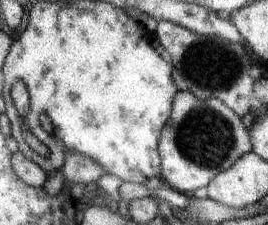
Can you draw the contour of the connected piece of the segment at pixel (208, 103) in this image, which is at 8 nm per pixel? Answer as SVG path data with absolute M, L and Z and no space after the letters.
M185 90L174 93L157 148L163 185L186 195L208 185L214 175L228 169L241 155L250 152L252 146L245 118L238 117L216 98L198 99Z

